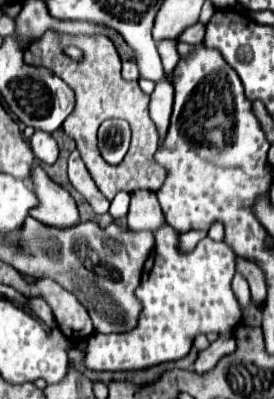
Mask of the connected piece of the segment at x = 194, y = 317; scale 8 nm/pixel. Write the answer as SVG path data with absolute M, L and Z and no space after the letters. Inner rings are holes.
M163 225L155 233L155 247L143 267L141 283L135 291L141 301L141 319L137 327L127 333L93 333L85 349L85 365L97 371L127 371L127 369L145 369L163 361L175 361L189 353L195 335L199 333L229 333L241 319L241 307L233 295L231 279L235 275L235 253L227 243L217 243L209 237L197 243L191 253L179 253L177 249L177 231L169 225Z

